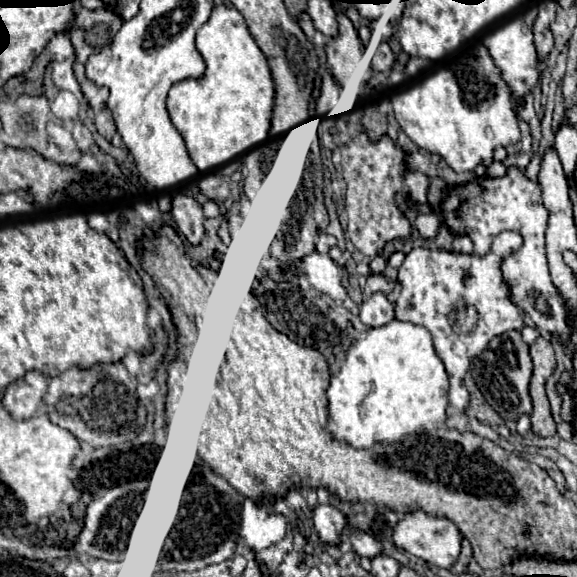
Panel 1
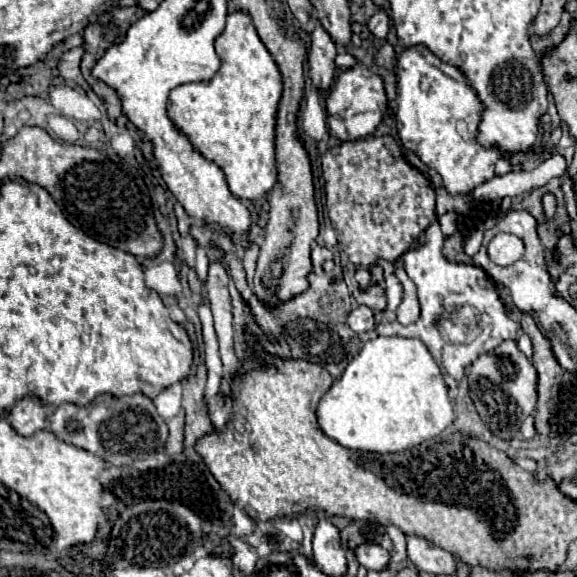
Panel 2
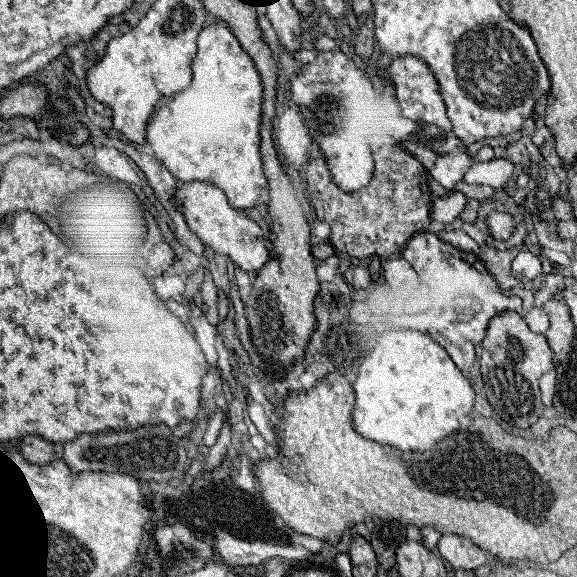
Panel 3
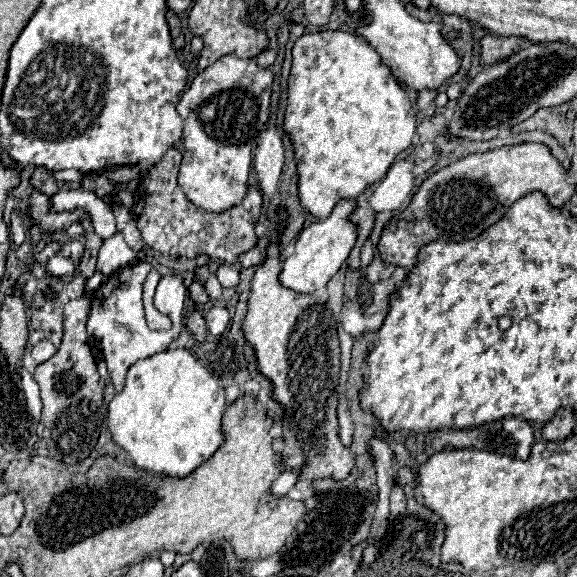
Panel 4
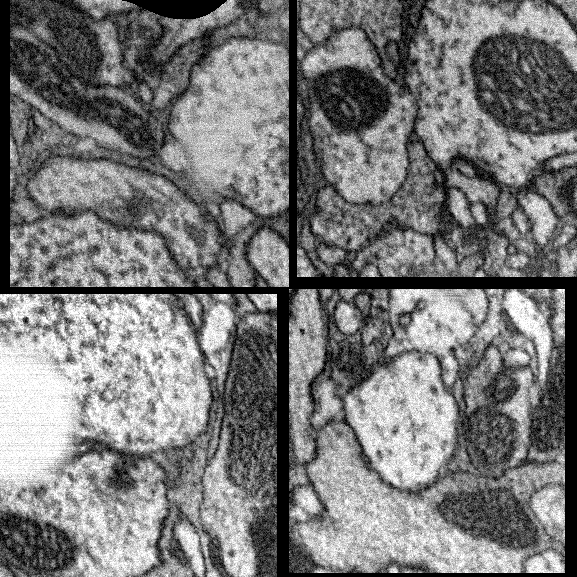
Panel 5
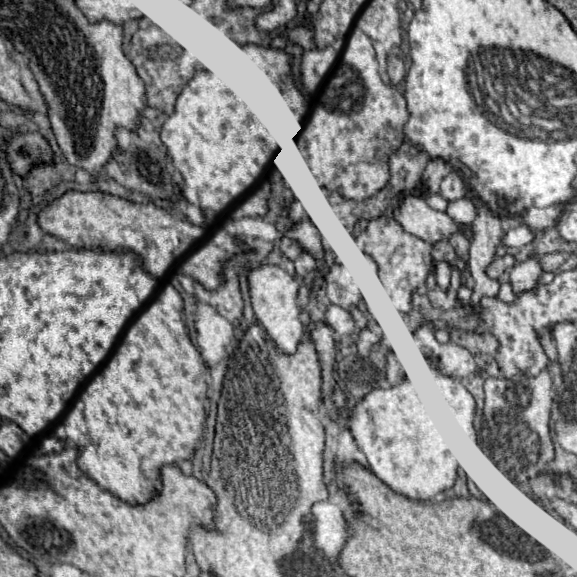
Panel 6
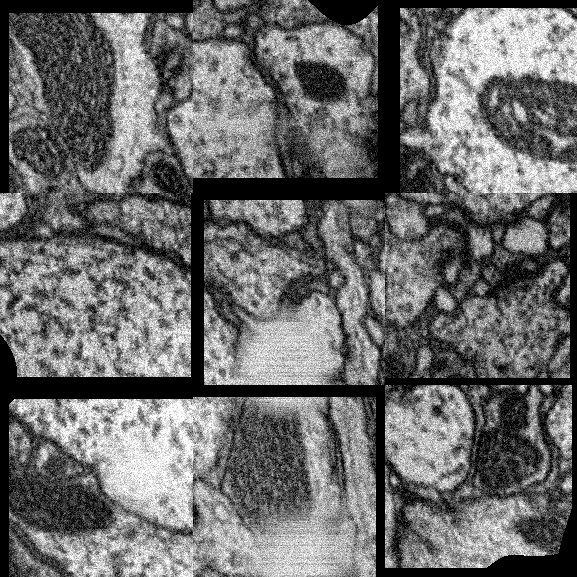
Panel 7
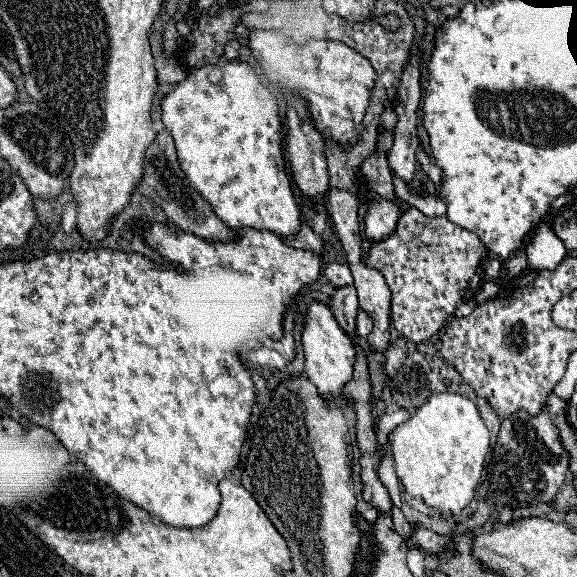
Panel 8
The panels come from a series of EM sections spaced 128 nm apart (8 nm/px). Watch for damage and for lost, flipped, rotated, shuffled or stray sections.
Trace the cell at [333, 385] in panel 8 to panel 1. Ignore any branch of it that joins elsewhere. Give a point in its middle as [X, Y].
[145, 57]

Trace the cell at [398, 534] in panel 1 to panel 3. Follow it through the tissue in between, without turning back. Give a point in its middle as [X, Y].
[460, 553]

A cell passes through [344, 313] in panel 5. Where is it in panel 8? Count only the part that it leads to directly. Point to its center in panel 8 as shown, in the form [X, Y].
[364, 321]

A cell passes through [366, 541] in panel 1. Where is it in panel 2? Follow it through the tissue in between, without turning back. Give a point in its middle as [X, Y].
[376, 558]

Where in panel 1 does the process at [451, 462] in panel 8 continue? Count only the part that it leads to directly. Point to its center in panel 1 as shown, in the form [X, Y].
[393, 382]

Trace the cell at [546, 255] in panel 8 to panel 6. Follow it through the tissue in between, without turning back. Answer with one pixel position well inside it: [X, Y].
[525, 235]

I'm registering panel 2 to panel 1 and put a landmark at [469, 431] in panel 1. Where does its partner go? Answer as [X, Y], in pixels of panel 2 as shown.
[461, 434]

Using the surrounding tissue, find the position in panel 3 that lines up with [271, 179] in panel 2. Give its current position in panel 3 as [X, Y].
[260, 181]

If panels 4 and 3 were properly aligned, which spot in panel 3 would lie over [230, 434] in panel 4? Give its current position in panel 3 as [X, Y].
[361, 427]

